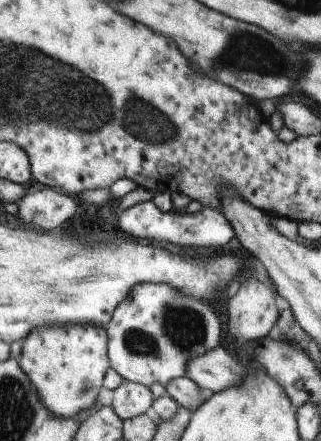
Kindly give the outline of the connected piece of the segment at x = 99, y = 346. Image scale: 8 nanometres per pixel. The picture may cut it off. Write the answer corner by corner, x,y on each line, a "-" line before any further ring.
65,325
35,327
23,340
18,363
29,381
35,385
39,399
55,415
79,417
91,412
100,399
106,369
110,367
106,327
97,325

